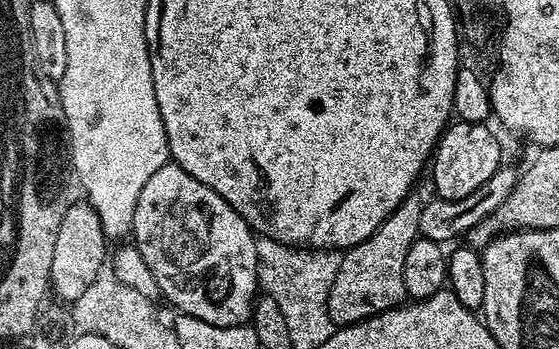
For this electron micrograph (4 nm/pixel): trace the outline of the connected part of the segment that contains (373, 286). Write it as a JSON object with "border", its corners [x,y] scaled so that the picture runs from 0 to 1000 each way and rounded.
{"border":[[[746,562],[726,567],[696,619],[680,653],[644,699],[626,708],[612,728],[601,802],[581,834],[580,897],[599,937],[628,934],[649,923],[691,888],[705,888],[728,862],[723,825],[723,734],[750,679],[748,645],[755,616],[757,570]]]}

